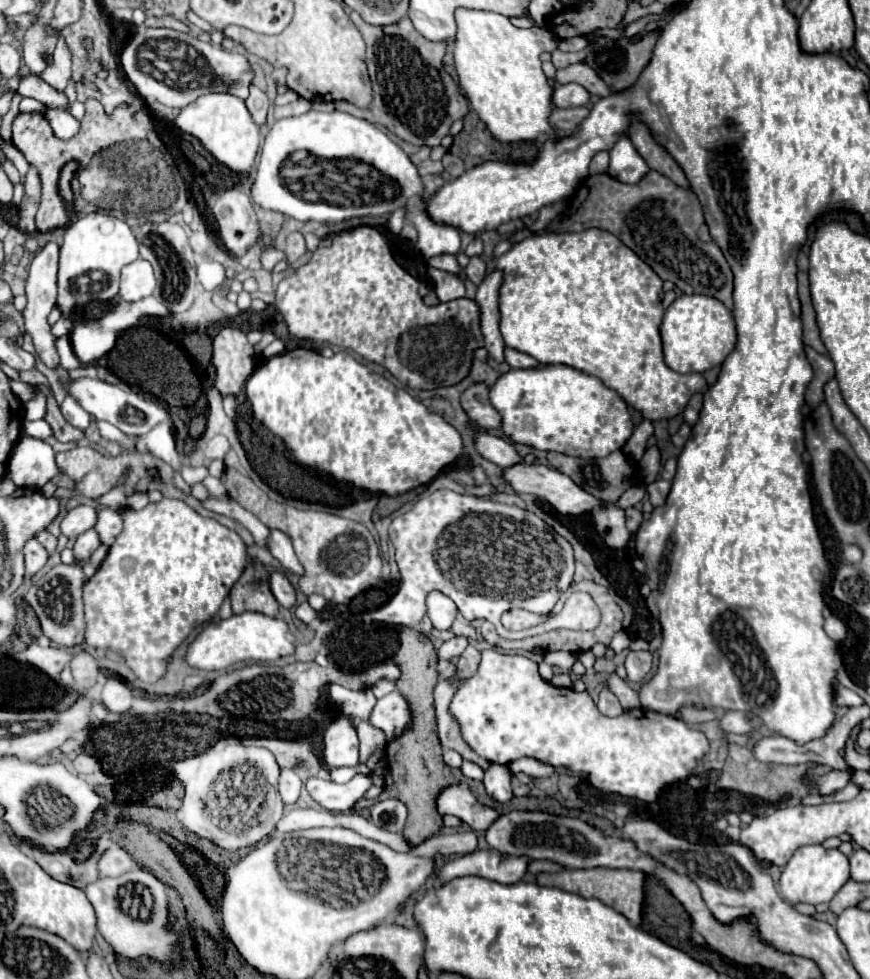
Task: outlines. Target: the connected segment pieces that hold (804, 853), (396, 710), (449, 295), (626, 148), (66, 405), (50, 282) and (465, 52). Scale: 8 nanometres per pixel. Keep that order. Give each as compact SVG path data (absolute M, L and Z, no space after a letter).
M807 845L795 851L791 861L785 865L781 879L779 879L779 893L781 897L795 905L795 903L829 903L833 895L851 879L849 875L849 859L839 849L825 849L823 845Z
M393 691L393 693L385 695L383 699L379 699L369 721L377 729L383 729L387 739L399 737L411 721L411 713L409 713L409 705L407 705L405 697L399 691Z
M429 267L429 277L435 281L435 293L439 301L451 301L465 295L465 279L461 275L449 275L449 271Z
M621 137L609 151L609 155L609 175L613 175L613 179L621 179L621 183L637 183L637 179L641 179L641 175L649 171L647 163L641 159L641 155L637 155L627 137Z
M67 395L65 401L61 403L61 413L63 413L63 417L65 417L73 427L87 429L89 423L91 423L91 415L89 415L71 395Z
M47 243L31 261L29 265L29 277L27 277L27 307L23 311L23 321L25 329L31 333L37 355L49 365L57 367L59 357L55 351L55 337L51 335L51 327L47 323L47 315L55 307L57 301L57 259L59 259L59 245L57 243Z
M459 7L455 11L455 69L461 77L461 89L471 101L475 113L487 123L499 141L533 141L539 135L553 135L549 125L551 85L541 69L539 55L545 49L557 49L557 37L545 27L517 29L511 21L493 11L475 11Z

